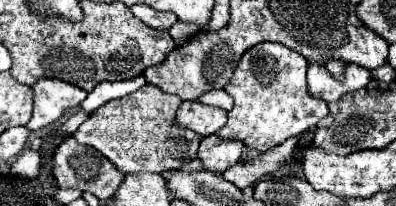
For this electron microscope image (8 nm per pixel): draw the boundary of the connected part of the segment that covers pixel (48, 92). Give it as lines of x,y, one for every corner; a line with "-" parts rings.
40,78
34,86
34,114
28,122
30,130
40,130
56,122
68,108
76,108
86,92
58,78

